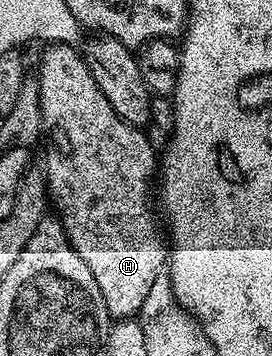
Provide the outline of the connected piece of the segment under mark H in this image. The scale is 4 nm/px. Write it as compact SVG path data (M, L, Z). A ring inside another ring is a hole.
M54 45L40 56L37 77L42 137L45 142L47 138L47 193L54 209L55 206L59 209L57 217L69 244L77 256L85 260L89 272L93 272L93 280L97 280L97 288L101 288L101 296L105 296L112 319L131 320L142 311L145 296L149 296L149 288L153 288L153 280L164 273L169 262L169 246L153 205L157 150L155 154L140 127L129 125L124 118L117 116L117 112L113 112L113 104L109 104L101 88L97 88L80 51L75 46Z

